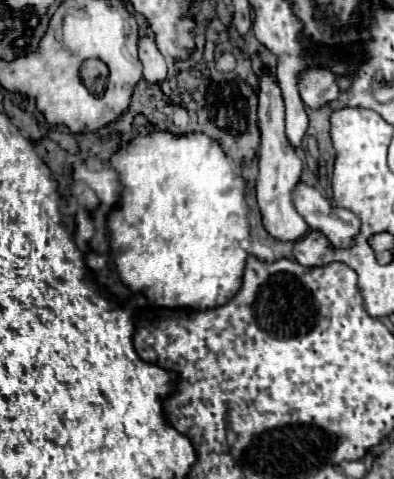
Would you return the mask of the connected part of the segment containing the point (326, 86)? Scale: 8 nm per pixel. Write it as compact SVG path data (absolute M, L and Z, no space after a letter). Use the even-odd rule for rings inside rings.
M306 70L300 76L300 96L304 104L312 110L318 110L332 100L344 100L344 96L338 92L336 78L328 70Z

